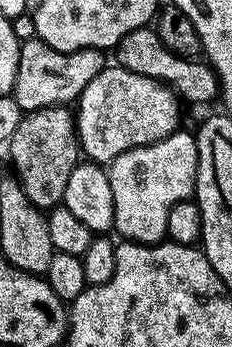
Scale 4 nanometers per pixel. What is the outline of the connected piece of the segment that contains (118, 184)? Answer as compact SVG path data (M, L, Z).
M179 128L162 142L147 146L137 146L128 152L120 152L108 163L108 173L112 184L112 204L114 205L113 229L118 230L119 239L136 242L144 246L155 245L166 238L168 212L181 202L189 202L195 197L194 185L198 175L198 140L193 133Z

